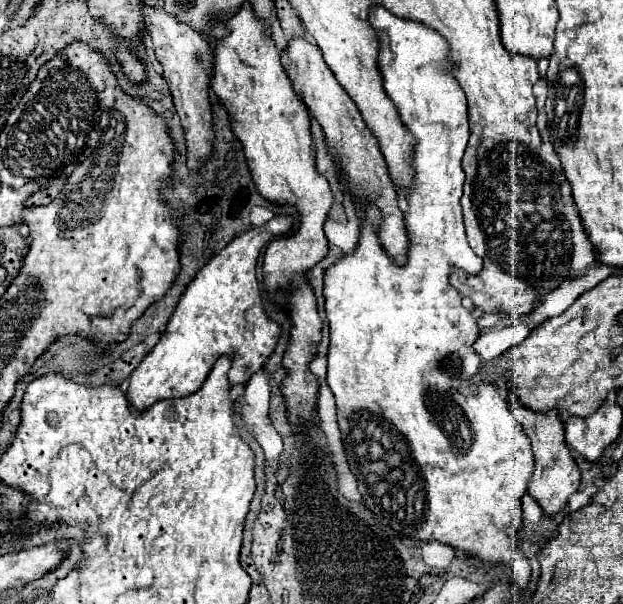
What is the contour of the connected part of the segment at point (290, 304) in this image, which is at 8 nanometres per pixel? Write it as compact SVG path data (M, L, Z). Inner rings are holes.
M245 2L241 12L227 18L227 30L225 38L213 40L215 62L211 90L233 116L233 132L243 144L251 176L261 196L271 202L293 204L301 214L301 226L295 232L295 238L279 238L271 242L263 258L267 288L271 292L277 288L291 288L291 294L285 300L293 322L291 348L287 348L287 356L283 358L283 366L291 376L287 378L287 384L283 384L283 394L287 396L287 408L291 408L291 424L299 424L299 420L307 420L307 412L311 412L319 388L315 374L309 370L309 362L317 354L323 326L313 290L305 284L305 274L327 254L323 222L331 208L333 194L327 180L315 170L307 106L303 104L301 94L293 88L293 82L281 64L281 50L273 36L267 34L265 22L255 14L253 6Z

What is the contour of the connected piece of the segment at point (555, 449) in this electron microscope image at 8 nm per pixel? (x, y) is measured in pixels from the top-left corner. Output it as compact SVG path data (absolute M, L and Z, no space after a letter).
M509 386L509 392L511 392L513 416L515 416L515 420L519 420L519 424L523 424L523 432L527 432L531 446L533 446L533 454L535 454L535 470L533 470L533 476L531 476L531 482L529 482L529 494L539 502L539 506L547 514L555 514L567 504L569 496L575 494L579 490L579 484L581 484L579 466L573 460L571 450L565 442L563 422L559 420L559 412L555 412L555 410L533 412L513 398L511 386Z

